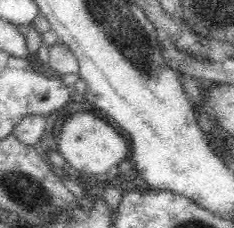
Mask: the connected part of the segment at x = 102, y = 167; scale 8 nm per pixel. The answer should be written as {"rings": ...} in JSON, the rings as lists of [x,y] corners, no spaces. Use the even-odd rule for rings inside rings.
{"rings":[[[89,107],[68,117],[60,133],[58,153],[65,158],[66,169],[73,168],[76,172],[89,175],[113,172],[118,163],[129,153],[127,141],[117,129],[95,116]]]}

